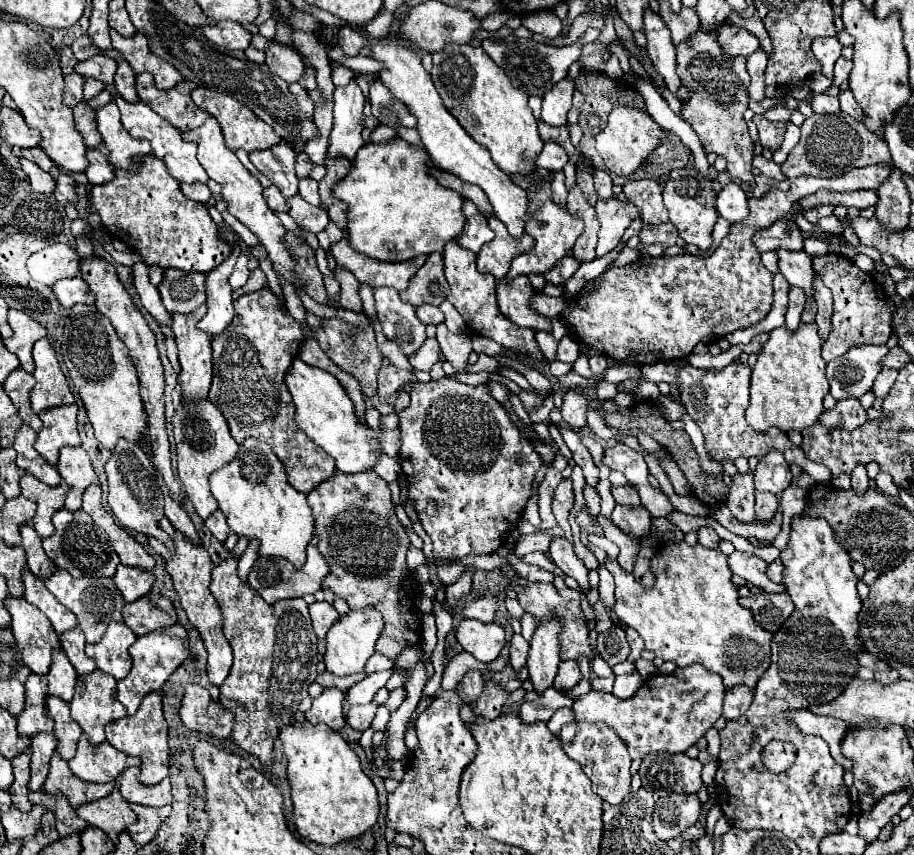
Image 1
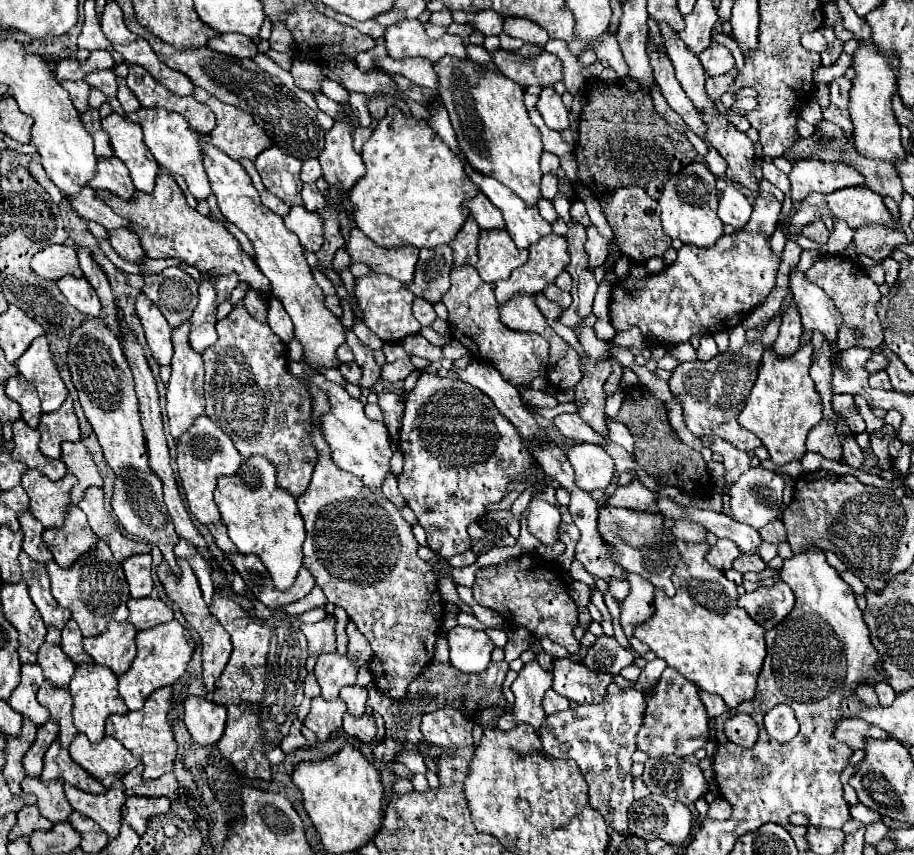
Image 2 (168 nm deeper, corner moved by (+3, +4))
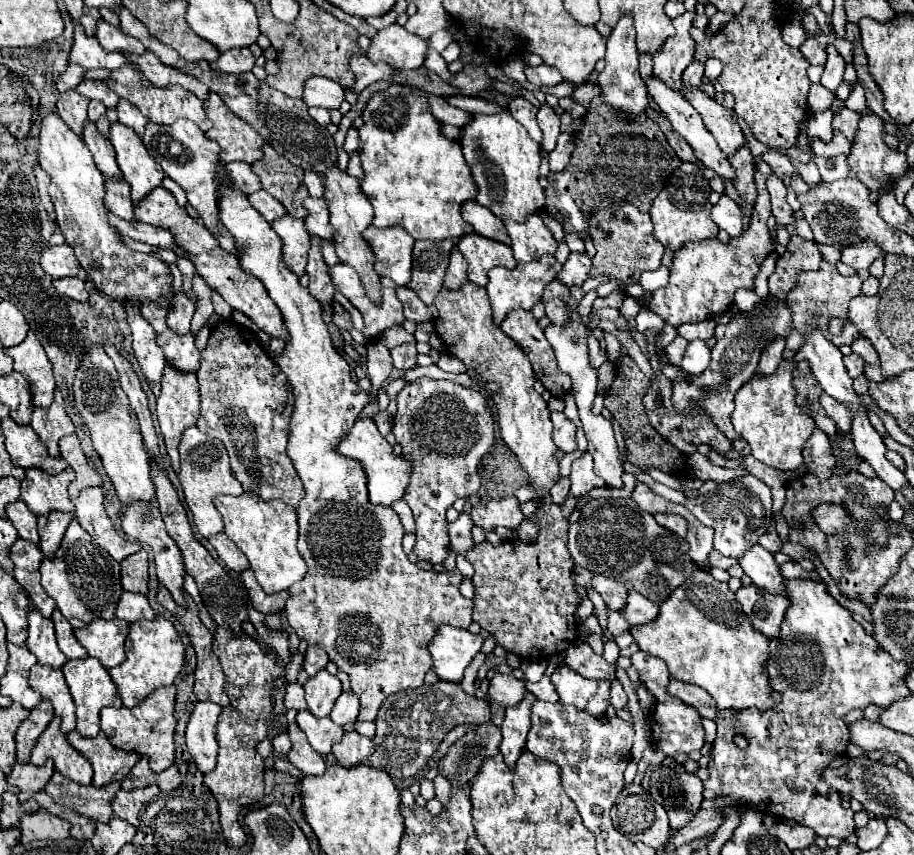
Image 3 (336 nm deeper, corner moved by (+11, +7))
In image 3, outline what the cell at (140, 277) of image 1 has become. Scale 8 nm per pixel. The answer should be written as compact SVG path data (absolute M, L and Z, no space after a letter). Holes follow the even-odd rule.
M128 308L128 324L132 328L132 348L134 356L142 368L144 378L150 384L160 382L162 372L164 372L164 360L162 360L162 350L154 344L156 332L142 320L142 314L136 308Z

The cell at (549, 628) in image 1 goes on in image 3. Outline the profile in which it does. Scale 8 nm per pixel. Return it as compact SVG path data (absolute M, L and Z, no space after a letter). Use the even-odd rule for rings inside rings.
M526 694L522 704L518 704L516 708L506 708L504 722L500 726L502 742L500 742L498 750L504 756L508 768L516 766L516 760L520 758L520 754L524 750L526 736L530 730L530 702L532 700L536 700L534 694Z

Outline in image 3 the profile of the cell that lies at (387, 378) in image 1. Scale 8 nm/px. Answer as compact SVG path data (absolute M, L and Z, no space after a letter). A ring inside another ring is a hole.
M408 342L408 344L400 344L396 348L390 350L392 352L392 360L394 360L394 368L398 370L410 370L416 366L416 342Z

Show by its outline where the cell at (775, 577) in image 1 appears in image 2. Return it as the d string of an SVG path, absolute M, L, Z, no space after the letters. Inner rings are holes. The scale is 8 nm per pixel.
M740 555L734 561L734 569L740 571L740 573L748 573L748 571L762 573L764 569L768 569L768 563L762 557L758 557L758 555Z

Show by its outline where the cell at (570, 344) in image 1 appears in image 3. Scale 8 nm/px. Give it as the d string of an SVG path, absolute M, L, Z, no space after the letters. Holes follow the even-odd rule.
M466 282L458 292L440 290L440 294L434 298L434 306L438 308L438 320L434 326L438 336L444 340L446 350L464 362L466 374L470 378L478 378L480 388L484 388L488 382L498 384L500 390L494 394L488 392L488 396L498 408L500 438L514 452L528 474L528 484L536 492L532 500L542 502L554 482L560 478L560 464L556 458L558 448L552 440L550 410L542 396L532 388L536 380L530 362L526 356L522 356L522 352L518 352L518 346L512 344L512 340L500 328L494 328L490 302L484 288Z

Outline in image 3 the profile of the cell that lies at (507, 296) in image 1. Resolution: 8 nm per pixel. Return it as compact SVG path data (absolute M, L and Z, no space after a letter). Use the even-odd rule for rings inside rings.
M510 312L510 316L502 322L502 332L524 350L536 380L540 380L552 396L564 398L570 392L572 380L556 366L554 350L550 348L544 330L538 326L532 312Z

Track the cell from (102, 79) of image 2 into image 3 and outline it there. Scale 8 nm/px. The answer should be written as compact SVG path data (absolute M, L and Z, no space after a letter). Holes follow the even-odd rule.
M84 80L78 84L76 92L80 96L86 96L88 100L102 102L106 108L116 108L120 100L114 92L110 92L110 88L106 88L106 84L102 84L102 80Z

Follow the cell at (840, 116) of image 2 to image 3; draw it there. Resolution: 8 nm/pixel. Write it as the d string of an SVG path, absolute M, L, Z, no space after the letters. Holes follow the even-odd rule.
M844 108L844 110L840 110L834 116L832 128L834 130L840 130L850 140L850 144L854 144L854 138L856 138L856 132L858 132L858 122L860 122L860 114Z

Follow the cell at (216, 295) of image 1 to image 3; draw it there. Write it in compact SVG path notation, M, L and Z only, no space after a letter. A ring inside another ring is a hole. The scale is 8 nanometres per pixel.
M164 330L162 334L158 334L156 344L162 348L164 358L170 366L174 366L180 372L198 372L200 352L194 346L194 336L180 336L172 330Z

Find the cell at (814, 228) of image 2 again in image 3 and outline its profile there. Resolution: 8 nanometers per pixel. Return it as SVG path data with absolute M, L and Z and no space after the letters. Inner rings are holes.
M792 236L786 252L778 258L776 270L770 274L768 284L775 300L784 300L798 282L798 276L806 270L818 270L822 256L816 248L816 242L808 242L800 236Z

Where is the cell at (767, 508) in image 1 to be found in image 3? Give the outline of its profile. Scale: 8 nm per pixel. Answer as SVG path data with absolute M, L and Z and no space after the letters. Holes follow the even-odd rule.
M766 532L766 534L758 540L758 544L764 546L764 548L766 548L768 552L772 552L772 554L780 552L780 548L782 548L782 540L780 540L780 536L778 536L776 532Z

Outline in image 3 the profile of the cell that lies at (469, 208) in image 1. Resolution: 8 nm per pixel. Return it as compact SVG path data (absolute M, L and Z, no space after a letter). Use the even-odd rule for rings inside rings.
M454 248L452 256L450 256L450 266L448 266L448 270L446 270L444 288L454 292L454 290L458 290L464 282L466 282L466 260L462 260L462 256L458 256L458 248Z

